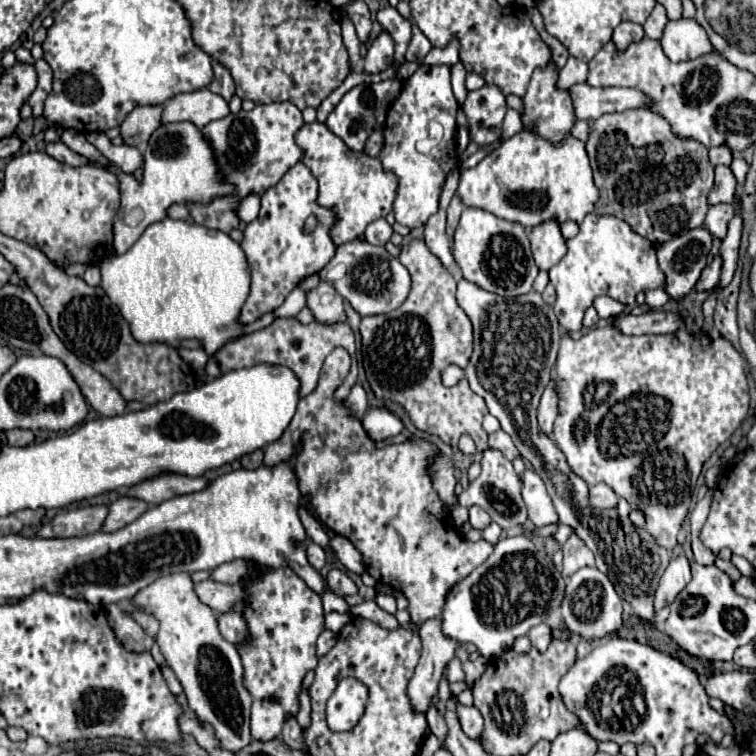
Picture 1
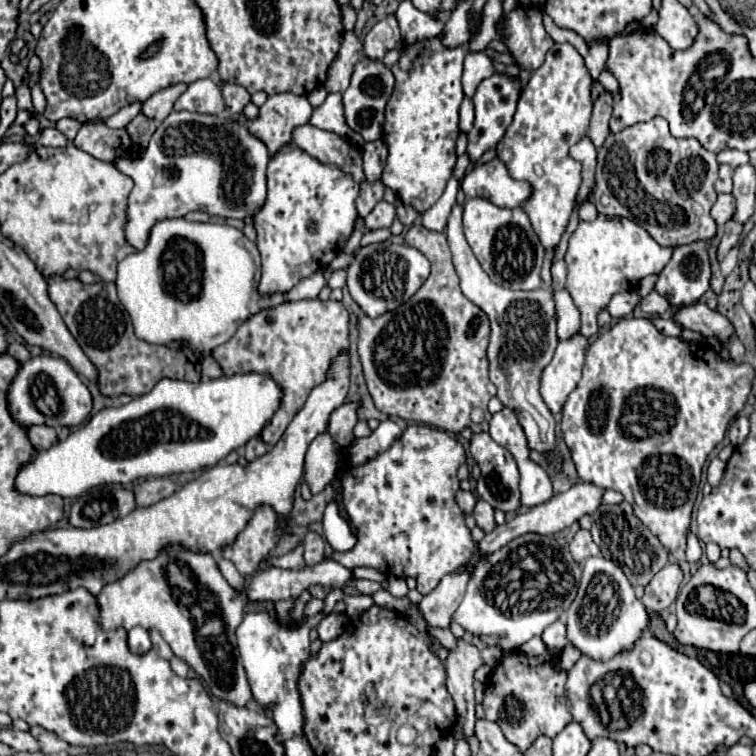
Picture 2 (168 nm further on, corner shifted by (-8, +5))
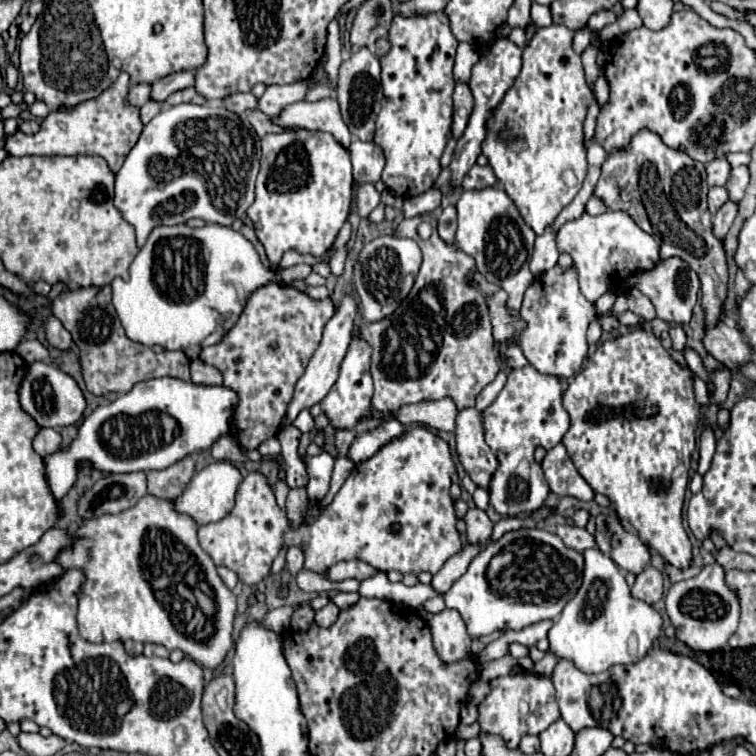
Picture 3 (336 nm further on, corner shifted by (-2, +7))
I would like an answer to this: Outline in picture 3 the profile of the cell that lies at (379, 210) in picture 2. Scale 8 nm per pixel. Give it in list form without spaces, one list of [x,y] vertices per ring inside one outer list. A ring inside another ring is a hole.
[[[362,183],[358,187],[358,213],[360,217],[368,217],[372,209],[380,203],[380,193],[372,183]]]

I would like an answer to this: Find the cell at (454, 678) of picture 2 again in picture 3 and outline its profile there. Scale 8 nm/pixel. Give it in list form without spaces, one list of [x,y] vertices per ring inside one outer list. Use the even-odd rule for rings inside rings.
[[[444,609],[440,613],[426,613],[430,625],[434,647],[442,661],[460,661],[464,655],[470,655],[472,639],[466,633],[466,625],[456,609]]]

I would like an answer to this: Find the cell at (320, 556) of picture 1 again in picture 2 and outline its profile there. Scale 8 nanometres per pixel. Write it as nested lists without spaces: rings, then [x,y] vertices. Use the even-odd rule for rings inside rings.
[[[308,531],[304,537],[304,561],[306,565],[324,561],[324,539],[314,531]]]

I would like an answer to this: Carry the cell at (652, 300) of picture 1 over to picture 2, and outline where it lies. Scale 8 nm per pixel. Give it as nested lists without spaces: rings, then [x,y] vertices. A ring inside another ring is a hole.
[[[652,291],[648,297],[640,301],[640,307],[646,315],[662,315],[670,309],[670,303],[666,297],[662,297],[658,291]]]

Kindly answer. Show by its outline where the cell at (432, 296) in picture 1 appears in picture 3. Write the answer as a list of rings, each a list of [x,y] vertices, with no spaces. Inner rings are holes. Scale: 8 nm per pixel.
[[[432,215],[402,219],[396,235],[414,239],[424,259],[416,283],[402,305],[390,317],[360,327],[362,337],[372,345],[372,407],[376,411],[396,411],[408,403],[424,399],[436,401],[448,395],[456,401],[458,409],[474,407],[476,395],[494,381],[500,371],[486,303],[500,287],[490,281],[484,283],[484,279],[472,285],[466,279],[468,273],[478,273],[474,257],[440,239]],[[420,221],[428,221],[434,229],[426,241],[420,239],[416,231]]]

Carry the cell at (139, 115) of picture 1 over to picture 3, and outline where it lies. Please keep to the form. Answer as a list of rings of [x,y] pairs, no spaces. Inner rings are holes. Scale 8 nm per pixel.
[[[178,71],[178,73],[166,75],[166,77],[158,79],[156,83],[152,83],[152,99],[166,101],[166,97],[170,93],[192,87],[192,85],[194,85],[194,73],[192,71]]]

